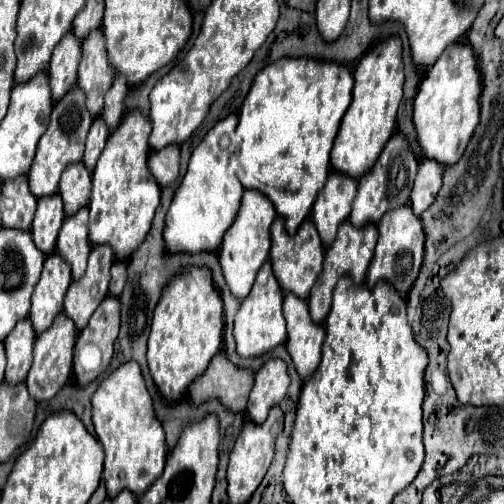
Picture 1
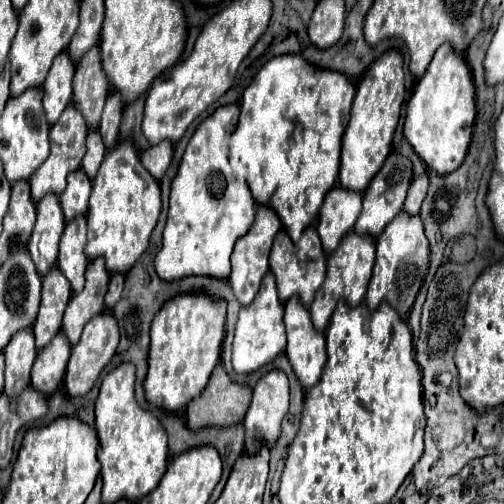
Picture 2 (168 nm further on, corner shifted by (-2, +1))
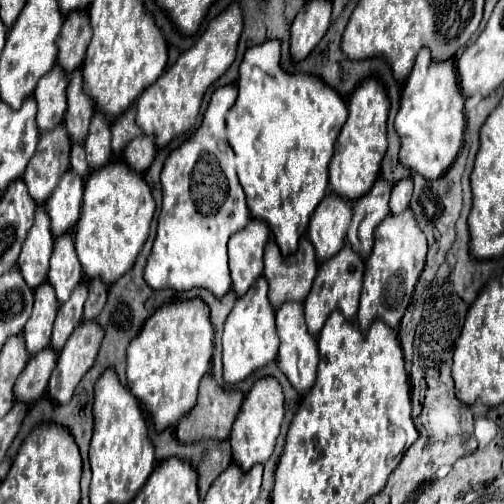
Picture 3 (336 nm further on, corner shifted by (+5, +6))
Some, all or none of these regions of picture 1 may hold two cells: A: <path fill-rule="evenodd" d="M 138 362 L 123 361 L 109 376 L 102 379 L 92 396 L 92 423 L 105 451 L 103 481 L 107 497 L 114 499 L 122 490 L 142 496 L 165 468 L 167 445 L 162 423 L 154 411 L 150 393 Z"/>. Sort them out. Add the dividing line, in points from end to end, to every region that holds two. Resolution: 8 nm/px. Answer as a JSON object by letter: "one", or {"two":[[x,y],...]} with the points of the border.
{"A":"one"}

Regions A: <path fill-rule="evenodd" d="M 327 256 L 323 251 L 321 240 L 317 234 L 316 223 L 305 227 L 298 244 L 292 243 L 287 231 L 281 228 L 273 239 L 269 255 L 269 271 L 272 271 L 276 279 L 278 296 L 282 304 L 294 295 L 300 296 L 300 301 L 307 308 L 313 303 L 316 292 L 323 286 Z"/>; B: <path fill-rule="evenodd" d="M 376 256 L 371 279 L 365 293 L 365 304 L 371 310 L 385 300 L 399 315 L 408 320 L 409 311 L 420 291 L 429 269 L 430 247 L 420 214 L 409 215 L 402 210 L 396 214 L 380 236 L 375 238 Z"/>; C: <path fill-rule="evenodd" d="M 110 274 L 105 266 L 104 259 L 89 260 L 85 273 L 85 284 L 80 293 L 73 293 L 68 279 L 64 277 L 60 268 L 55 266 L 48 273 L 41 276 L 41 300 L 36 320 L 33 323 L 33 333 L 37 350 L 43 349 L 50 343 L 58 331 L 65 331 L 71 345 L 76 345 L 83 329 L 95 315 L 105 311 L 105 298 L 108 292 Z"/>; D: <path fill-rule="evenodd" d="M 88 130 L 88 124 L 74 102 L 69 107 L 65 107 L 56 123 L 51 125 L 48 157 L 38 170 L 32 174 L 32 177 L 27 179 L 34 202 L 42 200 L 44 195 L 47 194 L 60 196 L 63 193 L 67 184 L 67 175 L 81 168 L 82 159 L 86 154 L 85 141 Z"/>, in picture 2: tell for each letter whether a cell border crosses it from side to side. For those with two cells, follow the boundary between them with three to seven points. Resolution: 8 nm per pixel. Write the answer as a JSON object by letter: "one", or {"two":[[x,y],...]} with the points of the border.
{"A":"one","B":"one","C":{"two":[[73,293],[66,303],[60,325],[61,329]]},"D":"one"}

